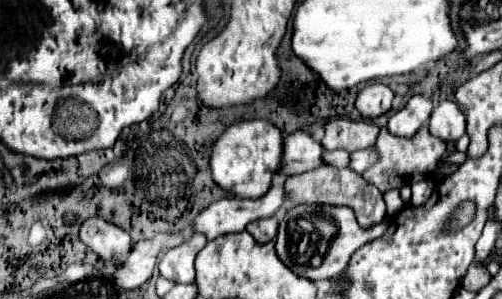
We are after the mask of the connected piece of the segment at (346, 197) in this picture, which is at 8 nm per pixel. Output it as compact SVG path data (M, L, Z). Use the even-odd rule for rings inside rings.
M323 165L323 167L317 167L315 171L307 171L307 173L301 173L301 175L287 177L285 191L287 191L287 199L295 205L299 205L299 203L347 205L355 211L357 221L363 229L369 229L377 223L381 223L383 217L385 217L385 201L383 201L383 195L379 193L379 189L371 187L371 183L367 183L361 175L357 175L349 167L339 169L335 165Z

